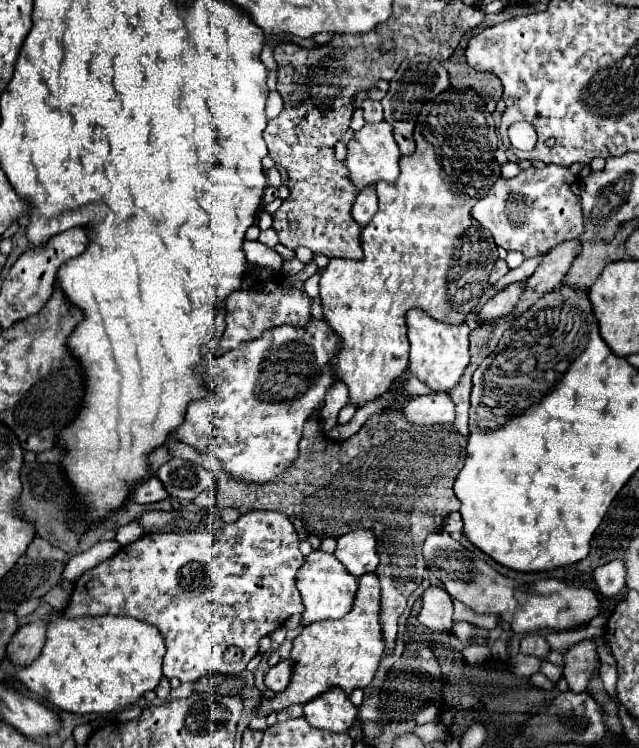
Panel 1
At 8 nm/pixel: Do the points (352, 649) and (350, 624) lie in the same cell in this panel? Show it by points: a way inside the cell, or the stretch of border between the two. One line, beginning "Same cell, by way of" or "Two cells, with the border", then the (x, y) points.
Same cell, by way of (353, 636)

